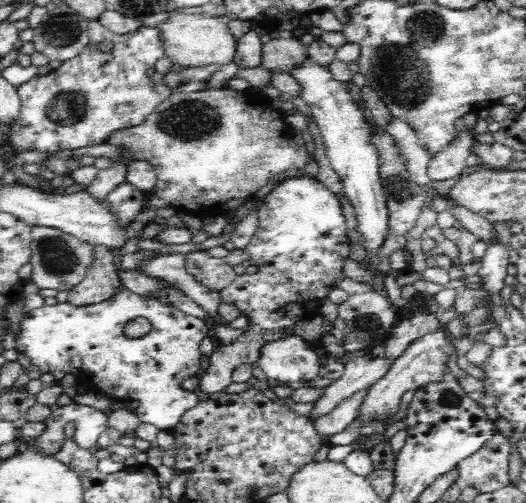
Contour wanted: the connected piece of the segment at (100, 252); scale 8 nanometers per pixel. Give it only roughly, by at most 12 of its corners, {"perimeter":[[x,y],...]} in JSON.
{"perimeter":[[92,244],[84,279],[68,304],[84,307],[112,297],[120,285],[117,250]]}

